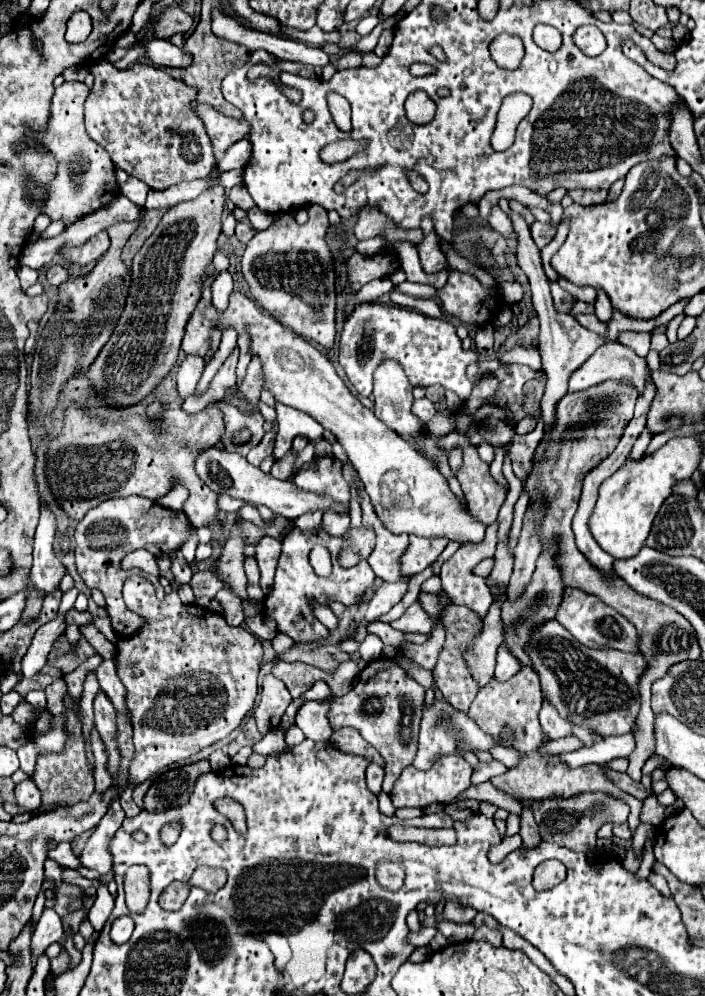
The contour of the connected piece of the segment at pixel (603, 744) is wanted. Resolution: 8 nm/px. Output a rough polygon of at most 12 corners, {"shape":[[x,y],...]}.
{"shape":[[632,734],[596,738],[592,748],[558,754],[560,764],[608,764],[636,748]]}

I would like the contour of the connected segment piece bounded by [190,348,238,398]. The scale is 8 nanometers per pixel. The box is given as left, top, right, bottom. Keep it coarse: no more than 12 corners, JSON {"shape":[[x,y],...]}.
{"shape":[[238,348],[222,364],[202,396],[224,398],[238,384]]}

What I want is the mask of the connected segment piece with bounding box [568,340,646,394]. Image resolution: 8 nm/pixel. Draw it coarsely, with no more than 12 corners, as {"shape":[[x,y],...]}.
{"shape":[[604,342],[568,380],[568,392],[628,380],[642,394],[646,358]]}

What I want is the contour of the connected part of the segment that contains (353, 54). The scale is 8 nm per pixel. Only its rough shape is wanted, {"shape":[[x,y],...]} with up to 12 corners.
{"shape":[[346,52],[334,64],[342,68],[362,66],[362,52]]}

